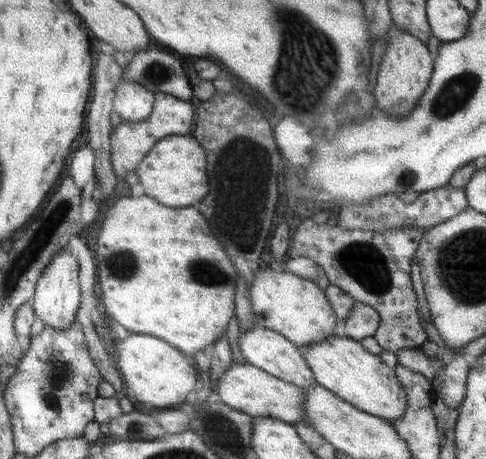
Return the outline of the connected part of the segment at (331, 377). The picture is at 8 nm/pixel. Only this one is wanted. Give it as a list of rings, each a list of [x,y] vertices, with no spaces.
[[[326,338],[322,342],[314,342],[302,348],[306,356],[306,364],[314,374],[318,386],[330,390],[336,398],[358,408],[366,414],[372,414],[382,420],[400,420],[406,412],[406,390],[396,378],[396,372],[382,362],[380,356],[366,352],[360,342],[352,338]]]

